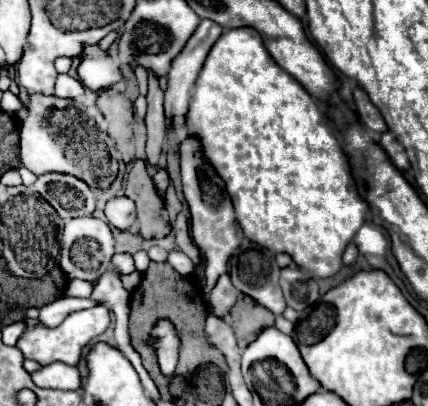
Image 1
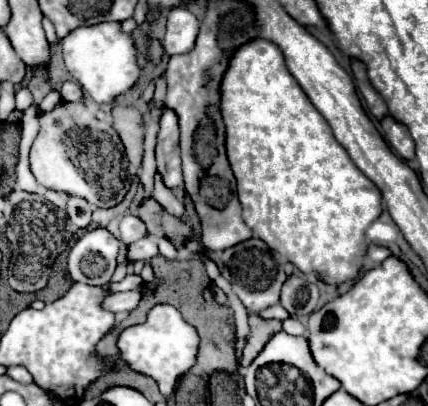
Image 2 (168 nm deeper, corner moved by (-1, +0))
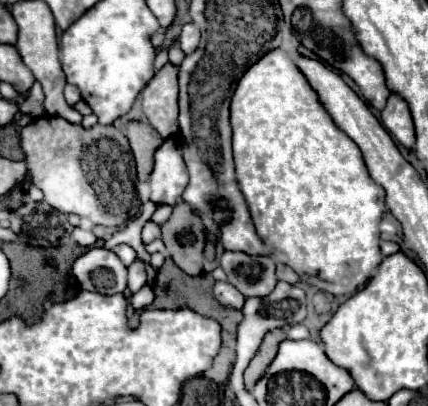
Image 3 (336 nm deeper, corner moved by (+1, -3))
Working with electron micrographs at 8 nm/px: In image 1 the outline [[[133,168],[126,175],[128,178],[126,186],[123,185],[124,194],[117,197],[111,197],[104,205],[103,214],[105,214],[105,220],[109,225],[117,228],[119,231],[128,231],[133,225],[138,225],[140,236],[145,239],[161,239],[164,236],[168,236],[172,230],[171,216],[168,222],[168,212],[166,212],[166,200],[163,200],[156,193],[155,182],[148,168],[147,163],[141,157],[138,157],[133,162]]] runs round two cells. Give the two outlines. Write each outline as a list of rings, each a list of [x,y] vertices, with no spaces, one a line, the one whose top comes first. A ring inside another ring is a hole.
[[[141,157],[133,162],[133,168],[126,175],[126,186],[123,185],[124,194],[133,200],[137,210],[137,223],[140,236],[145,239],[161,239],[168,236],[172,230],[171,216],[168,222],[166,200],[156,193],[155,182],[147,163]]]
[[[125,194],[111,197],[104,205],[103,214],[107,223],[119,231],[128,231],[137,223],[136,205]]]

